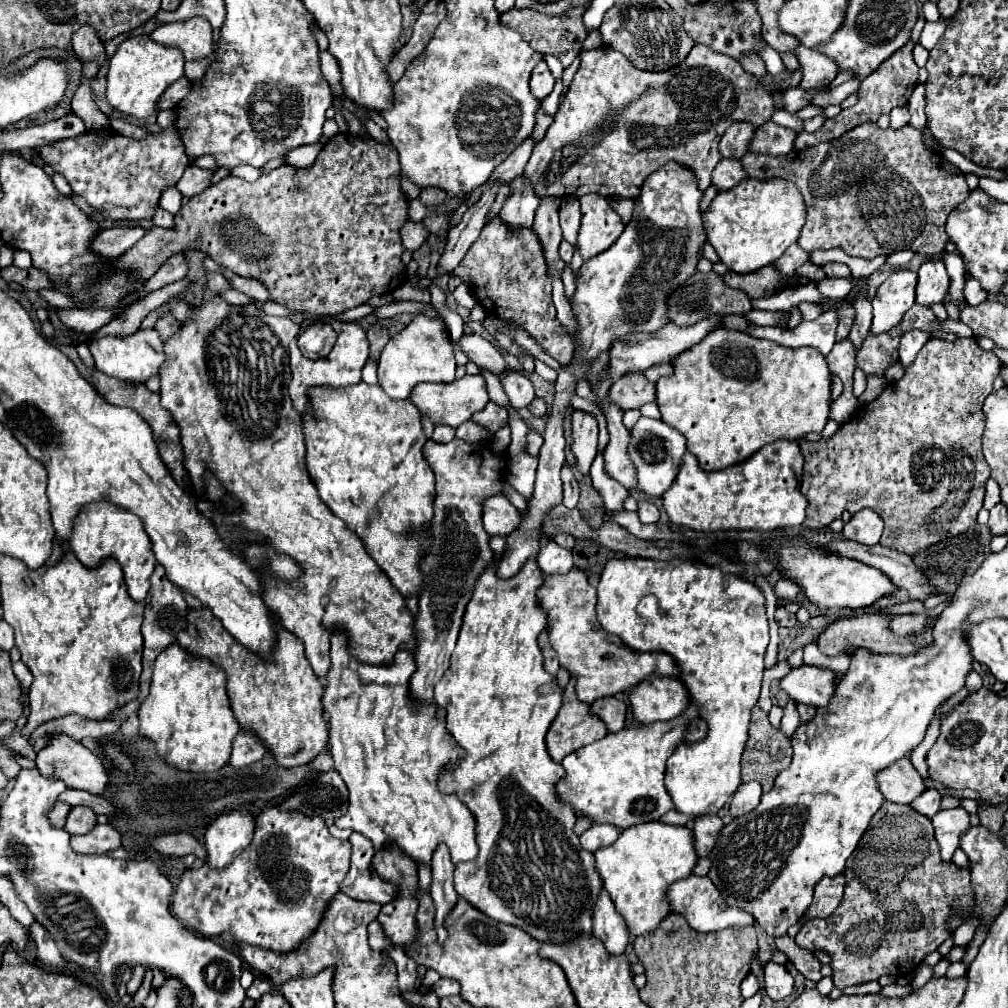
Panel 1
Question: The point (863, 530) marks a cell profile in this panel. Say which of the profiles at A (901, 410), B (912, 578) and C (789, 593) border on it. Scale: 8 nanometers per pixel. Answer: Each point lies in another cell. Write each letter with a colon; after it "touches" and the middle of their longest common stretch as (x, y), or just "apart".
A: touches (877, 515)
B: touches (861, 543)
C: apart

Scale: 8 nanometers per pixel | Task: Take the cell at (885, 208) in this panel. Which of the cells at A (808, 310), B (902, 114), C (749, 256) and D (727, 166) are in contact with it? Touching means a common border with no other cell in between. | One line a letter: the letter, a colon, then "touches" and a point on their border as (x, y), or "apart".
A: apart
B: touches (899, 127)
C: touches (795, 187)
D: touches (743, 167)

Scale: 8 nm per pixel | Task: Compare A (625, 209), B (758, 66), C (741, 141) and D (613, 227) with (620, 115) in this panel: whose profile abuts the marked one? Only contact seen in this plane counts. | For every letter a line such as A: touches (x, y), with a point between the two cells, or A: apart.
A: touches (623, 197)
B: touches (750, 71)
C: touches (728, 127)
D: touches (595, 193)

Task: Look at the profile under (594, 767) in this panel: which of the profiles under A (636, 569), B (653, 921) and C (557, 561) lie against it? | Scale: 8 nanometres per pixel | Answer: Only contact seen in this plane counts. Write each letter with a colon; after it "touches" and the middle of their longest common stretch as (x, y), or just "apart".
A: touches (664, 775)
B: touches (639, 823)
C: apart

